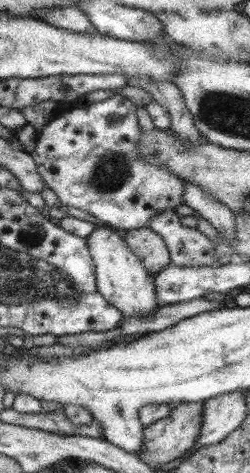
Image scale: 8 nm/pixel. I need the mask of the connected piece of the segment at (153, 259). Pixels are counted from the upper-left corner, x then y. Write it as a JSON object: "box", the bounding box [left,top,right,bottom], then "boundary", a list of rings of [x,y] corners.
{"box":[123,227,171,275],"boundary":[[[146,227],[126,231],[123,241],[150,275],[160,272],[171,264],[164,241]]]}

